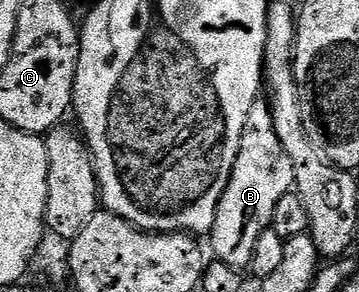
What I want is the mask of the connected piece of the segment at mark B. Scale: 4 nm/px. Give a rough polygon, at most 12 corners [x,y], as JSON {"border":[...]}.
{"border":[[268,103],[247,118],[212,255],[248,269],[294,187]]}

